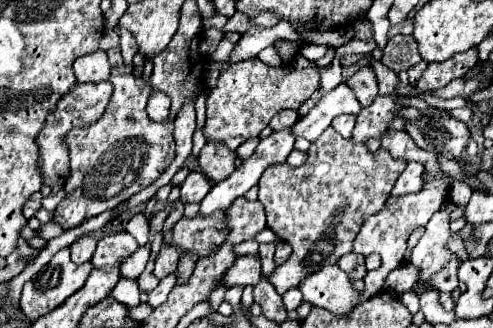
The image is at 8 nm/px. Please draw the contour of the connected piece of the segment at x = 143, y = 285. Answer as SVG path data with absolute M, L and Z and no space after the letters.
M157 235L157 237L153 239L153 245L151 245L151 254L149 261L147 262L145 270L137 279L141 292L150 293L151 291L153 291L153 289L155 289L155 287L157 287L159 283L159 279L157 279L153 274L153 269L155 265L157 249L159 249L159 245L161 245L161 239L163 239L161 235Z

